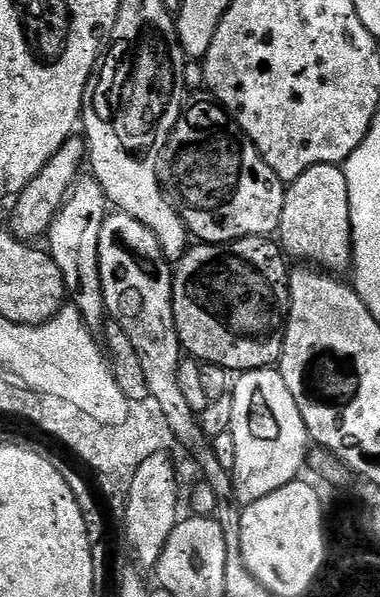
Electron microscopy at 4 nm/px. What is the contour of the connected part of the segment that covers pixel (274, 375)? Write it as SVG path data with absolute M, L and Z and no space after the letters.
M261 367L255 371L243 371L233 380L232 390L232 421L229 431L236 445L236 465L232 476L234 493L240 504L255 503L260 497L268 497L268 493L276 493L284 485L295 482L298 475L308 463L308 452L312 440L304 425L304 417L300 417L300 409L288 385L284 385L284 377L274 367Z

